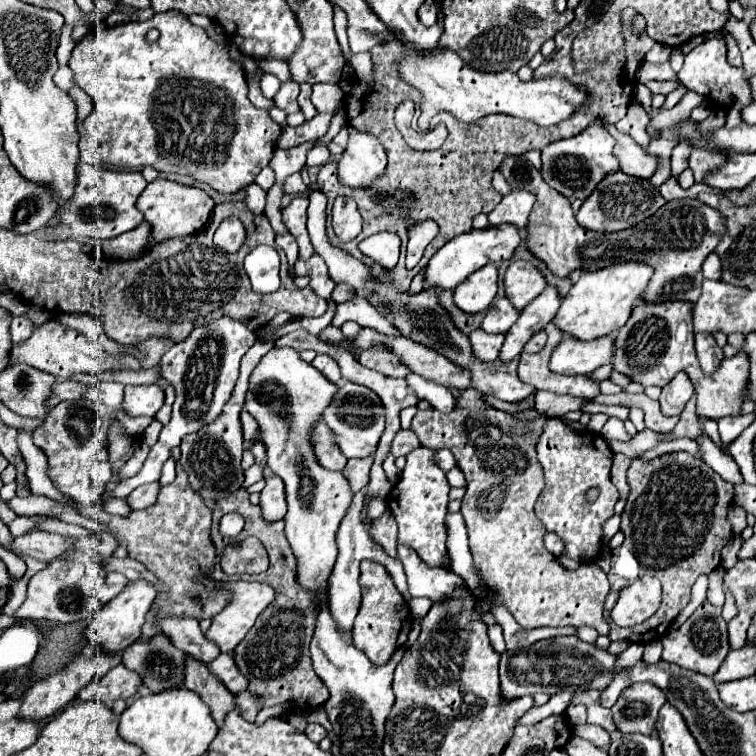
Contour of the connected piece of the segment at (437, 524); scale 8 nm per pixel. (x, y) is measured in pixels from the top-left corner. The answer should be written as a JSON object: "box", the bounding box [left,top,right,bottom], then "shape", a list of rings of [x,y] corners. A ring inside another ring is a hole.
{"box":[387,447,449,567],"shape":[[[417,447],[415,451],[407,453],[405,459],[407,463],[399,483],[393,487],[391,497],[387,497],[387,503],[399,525],[399,543],[413,547],[429,567],[441,567],[443,557],[447,555],[445,515],[449,503],[449,485],[445,473],[435,463],[435,449]]]}

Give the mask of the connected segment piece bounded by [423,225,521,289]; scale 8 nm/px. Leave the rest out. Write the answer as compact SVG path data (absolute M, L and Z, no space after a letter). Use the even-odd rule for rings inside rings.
M487 227L487 229L471 229L469 233L463 233L451 241L447 241L447 245L443 245L429 261L427 269L425 269L425 281L423 281L423 289L453 289L457 287L465 277L469 277L473 271L485 267L487 263L499 263L499 261L507 261L511 259L513 251L517 249L517 245L521 243L521 235L519 229L515 227Z

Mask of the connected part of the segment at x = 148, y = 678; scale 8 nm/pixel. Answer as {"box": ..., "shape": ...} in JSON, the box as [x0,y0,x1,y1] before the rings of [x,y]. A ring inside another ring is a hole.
{"box":[123,637,187,693],"shape":[[[169,637],[139,639],[123,653],[123,665],[141,675],[149,693],[183,687],[187,653],[177,649]]]}

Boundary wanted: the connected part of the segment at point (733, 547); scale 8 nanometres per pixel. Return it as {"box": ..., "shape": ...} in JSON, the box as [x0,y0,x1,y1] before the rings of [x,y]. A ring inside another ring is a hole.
{"box":[721,536,743,569],"shape":[[[732,536],[729,540],[729,543],[725,545],[725,547],[721,550],[721,557],[722,557],[722,565],[730,569],[734,567],[738,562],[738,553],[741,550],[743,545],[743,539],[741,536]]]}

